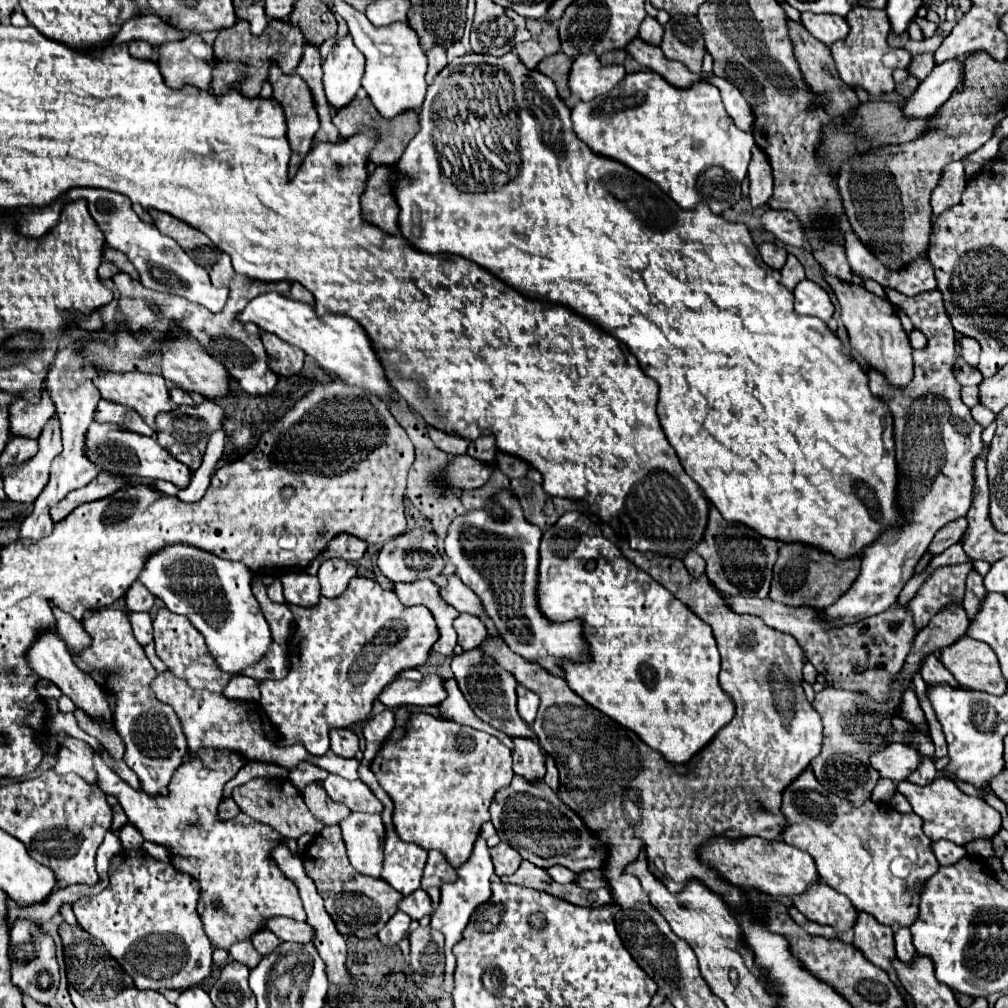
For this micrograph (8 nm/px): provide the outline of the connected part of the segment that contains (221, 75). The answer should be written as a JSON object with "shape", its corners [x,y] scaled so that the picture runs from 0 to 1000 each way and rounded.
{"shape":[[[238,19],[234,25],[216,31],[216,37],[212,41],[212,55],[216,57],[218,63],[216,68],[212,68],[210,88],[212,92],[224,92],[228,86],[232,86],[246,96],[258,94],[268,64],[276,63],[282,72],[290,72],[300,57],[300,47],[302,47],[300,31],[296,29],[296,25],[290,25],[288,21],[270,19],[260,35],[250,35],[244,19]]]}

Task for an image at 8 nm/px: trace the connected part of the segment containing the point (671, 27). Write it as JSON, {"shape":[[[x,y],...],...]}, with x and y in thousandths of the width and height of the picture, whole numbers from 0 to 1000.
{"shape":[[[671,13],[659,25],[659,37],[655,49],[663,59],[679,63],[687,72],[696,74],[698,37],[690,15]]]}

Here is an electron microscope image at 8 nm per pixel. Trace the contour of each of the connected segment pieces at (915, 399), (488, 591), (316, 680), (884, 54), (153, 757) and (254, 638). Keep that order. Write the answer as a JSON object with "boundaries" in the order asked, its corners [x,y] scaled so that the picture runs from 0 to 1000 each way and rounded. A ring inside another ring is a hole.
{"boundaries":[[[[879,287],[879,291],[881,291],[881,297],[899,311],[905,322],[921,334],[921,344],[917,348],[907,348],[905,380],[899,386],[885,386],[883,394],[875,394],[887,414],[887,438],[889,438],[889,459],[891,459],[889,499],[891,499],[891,505],[897,507],[897,519],[889,525],[881,525],[879,529],[875,529],[875,533],[871,533],[867,539],[863,539],[857,545],[855,564],[845,584],[841,584],[827,600],[815,606],[823,616],[827,614],[827,618],[847,618],[847,616],[853,616],[855,612],[875,608],[891,594],[891,588],[907,570],[907,564],[911,557],[915,555],[915,551],[919,549],[927,529],[938,519],[958,511],[958,505],[962,503],[962,497],[964,497],[962,461],[964,461],[964,455],[972,451],[972,445],[974,445],[974,436],[972,436],[974,424],[962,414],[962,406],[952,396],[952,382],[944,372],[944,360],[948,358],[948,348],[944,346],[944,340],[948,340],[948,330],[937,309],[937,299],[935,299],[933,289],[931,287],[917,289],[909,295],[899,295],[885,287]],[[909,461],[913,461],[911,467],[905,465]]],[[[496,485],[484,495],[486,503],[496,503],[504,513],[492,513],[482,505],[468,505],[452,513],[440,533],[440,547],[452,563],[452,570],[464,580],[488,614],[498,636],[518,654],[536,660],[536,664],[558,670],[558,658],[585,656],[585,640],[579,634],[579,616],[546,616],[534,600],[534,541],[538,527],[520,513],[514,491],[508,485]]],[[[351,572],[337,592],[317,592],[312,602],[288,600],[288,606],[292,608],[294,626],[286,636],[286,672],[280,676],[258,676],[258,689],[264,709],[276,719],[276,727],[280,727],[280,735],[284,735],[284,739],[302,737],[310,749],[321,749],[327,743],[327,723],[341,723],[365,715],[369,697],[379,684],[389,678],[397,666],[421,660],[425,646],[435,634],[433,616],[423,602],[403,602],[389,586],[379,584],[363,572]]],[[[847,7],[839,21],[843,25],[843,33],[839,39],[829,41],[825,49],[825,57],[829,61],[829,68],[833,72],[833,78],[841,86],[855,86],[861,90],[865,98],[875,98],[875,94],[887,90],[887,68],[901,68],[905,57],[897,49],[889,49],[881,45],[881,15],[879,11],[861,9],[861,7]]],[[[101,604],[85,610],[83,624],[87,624],[93,636],[89,644],[85,644],[81,652],[73,652],[73,656],[83,668],[89,668],[101,684],[115,688],[117,697],[113,703],[113,715],[125,737],[123,755],[137,769],[145,787],[159,789],[161,783],[169,779],[173,765],[181,759],[183,749],[187,747],[179,715],[173,703],[161,699],[153,688],[149,688],[149,676],[155,672],[155,664],[147,656],[143,642],[135,636],[123,606]]],[[[167,541],[165,545],[153,549],[149,557],[145,557],[145,564],[141,566],[141,572],[137,572],[137,576],[145,580],[145,584],[149,584],[153,592],[161,594],[169,606],[183,610],[202,630],[204,642],[210,648],[218,666],[226,670],[238,670],[240,664],[258,658],[272,638],[268,620],[248,586],[248,572],[250,572],[248,564],[244,564],[244,561],[240,559],[222,557],[218,553],[212,553],[210,549],[192,545],[188,541]]]]}

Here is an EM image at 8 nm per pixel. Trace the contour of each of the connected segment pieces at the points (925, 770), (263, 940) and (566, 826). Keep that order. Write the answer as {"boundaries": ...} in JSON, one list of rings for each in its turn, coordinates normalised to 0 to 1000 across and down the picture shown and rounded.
{"boundaries":[[[[913,749],[913,759],[901,773],[905,777],[909,777],[909,779],[921,779],[921,775],[925,775],[929,771],[931,771],[931,765],[927,761],[927,755],[923,751],[919,751],[919,749]]],[[[258,922],[258,926],[252,926],[252,930],[248,934],[258,947],[266,947],[278,938],[276,930],[272,930],[272,926],[268,926],[266,922]]],[[[510,769],[508,777],[490,789],[486,809],[496,834],[502,834],[522,854],[528,854],[540,862],[560,858],[569,866],[599,866],[601,842],[589,840],[589,830],[581,816],[563,799],[560,799],[540,775],[524,775],[516,769]]]]}

